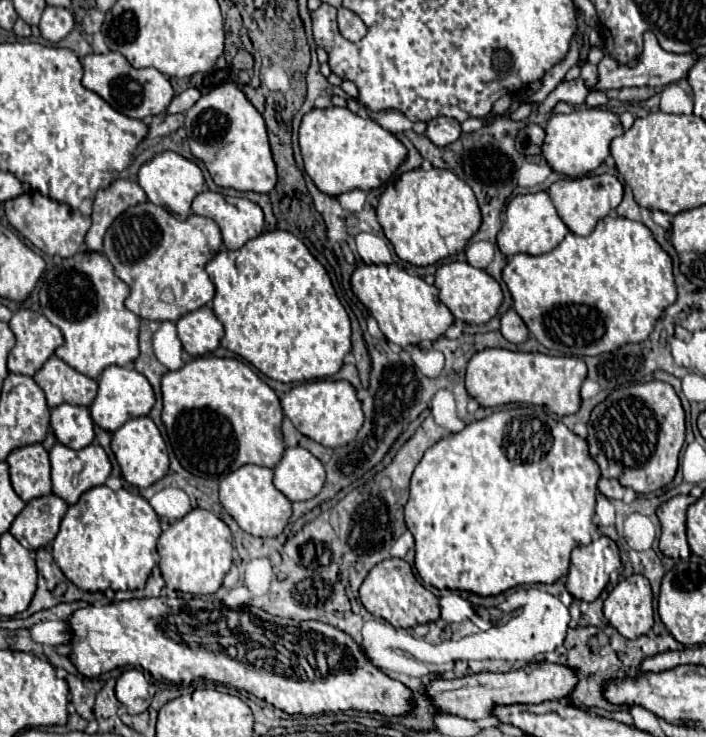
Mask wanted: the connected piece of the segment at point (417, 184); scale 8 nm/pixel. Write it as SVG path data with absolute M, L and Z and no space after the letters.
M417 168L387 184L379 198L377 218L395 254L413 266L429 266L461 252L481 226L481 212L473 190L453 172L439 168Z

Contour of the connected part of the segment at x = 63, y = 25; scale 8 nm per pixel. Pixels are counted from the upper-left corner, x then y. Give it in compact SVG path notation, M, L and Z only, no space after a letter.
M49 6L49 8L45 8L45 12L41 16L39 30L45 40L59 42L73 30L73 16L67 8Z

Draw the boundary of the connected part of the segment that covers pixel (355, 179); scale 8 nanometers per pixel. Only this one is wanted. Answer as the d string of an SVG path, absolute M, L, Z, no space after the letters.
M349 108L311 110L303 116L299 128L299 146L305 172L315 186L327 196L339 196L347 190L373 190L383 186L393 172L405 162L407 148L385 128L373 120L353 114Z

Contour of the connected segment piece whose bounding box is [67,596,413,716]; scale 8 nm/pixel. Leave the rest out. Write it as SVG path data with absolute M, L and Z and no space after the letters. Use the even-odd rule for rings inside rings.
M133 598L111 602L107 606L87 606L75 610L69 624L69 660L75 664L79 674L87 678L101 676L113 668L121 666L141 666L155 680L173 686L187 686L195 678L213 680L237 690L255 694L265 702L287 714L319 714L319 712L339 712L339 710L361 710L379 712L385 716L399 716L413 708L411 692L401 682L391 680L379 668L375 668L367 656L361 652L359 644L353 642L345 632L323 624L323 622L295 622L289 618L277 618L263 610L255 612L229 612L227 608L215 608L201 598ZM245 626L257 626L251 636L245 634Z

